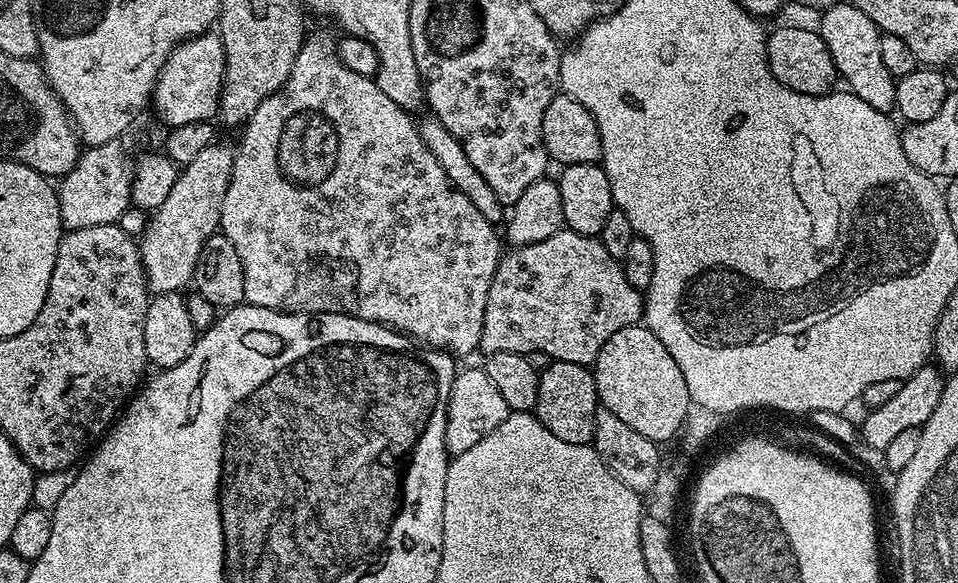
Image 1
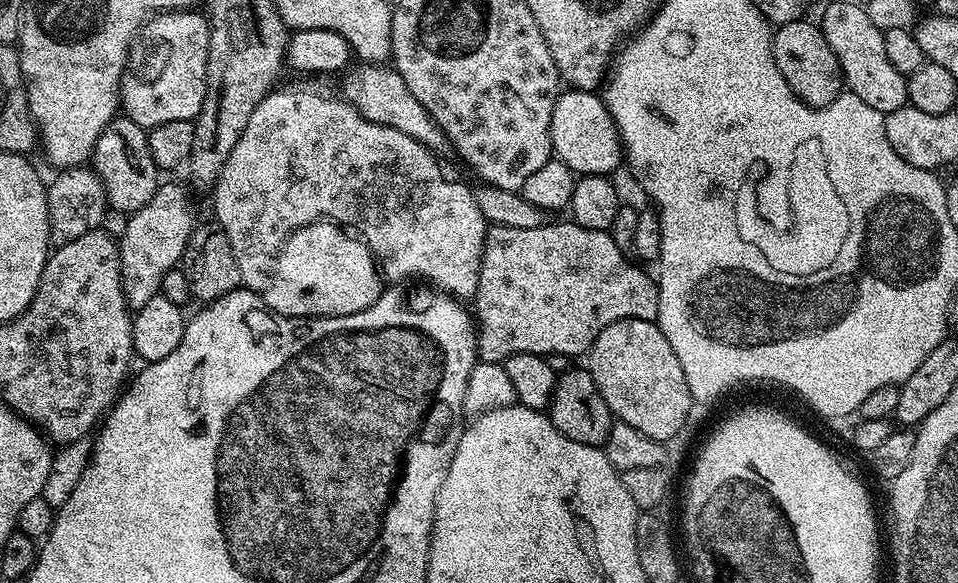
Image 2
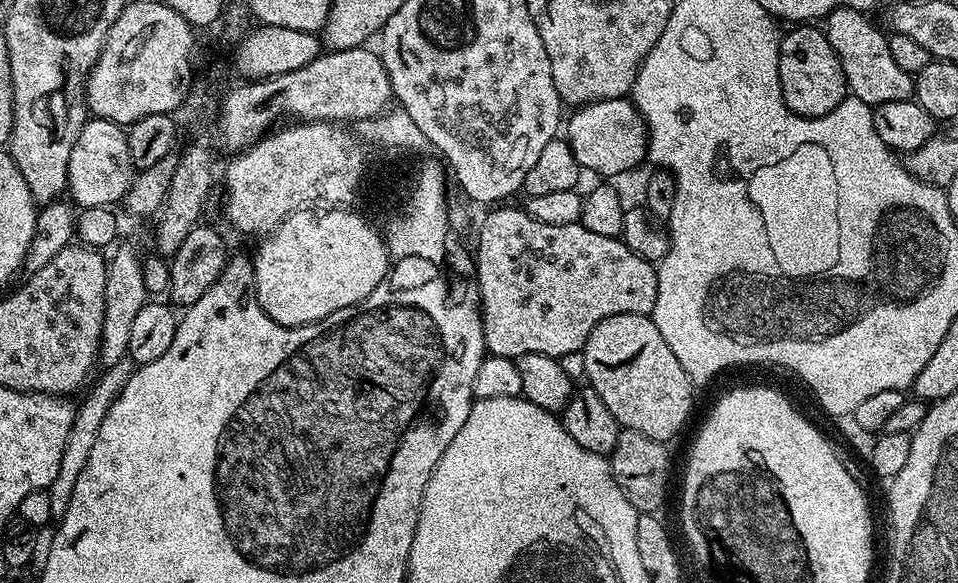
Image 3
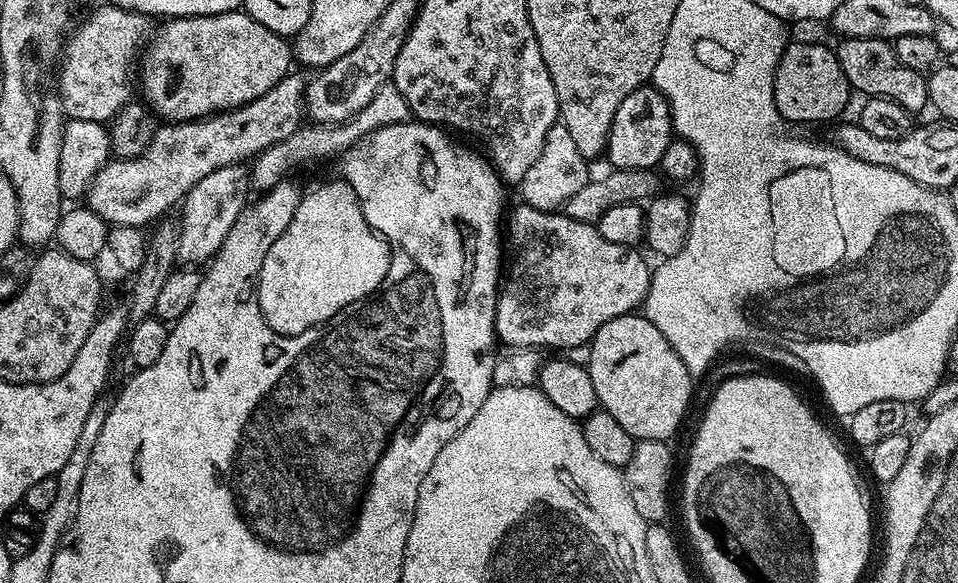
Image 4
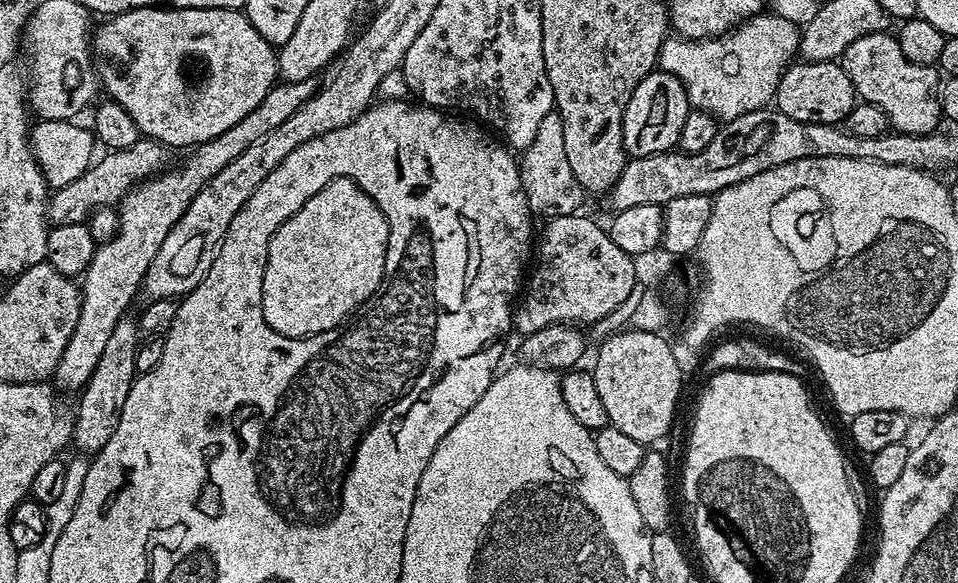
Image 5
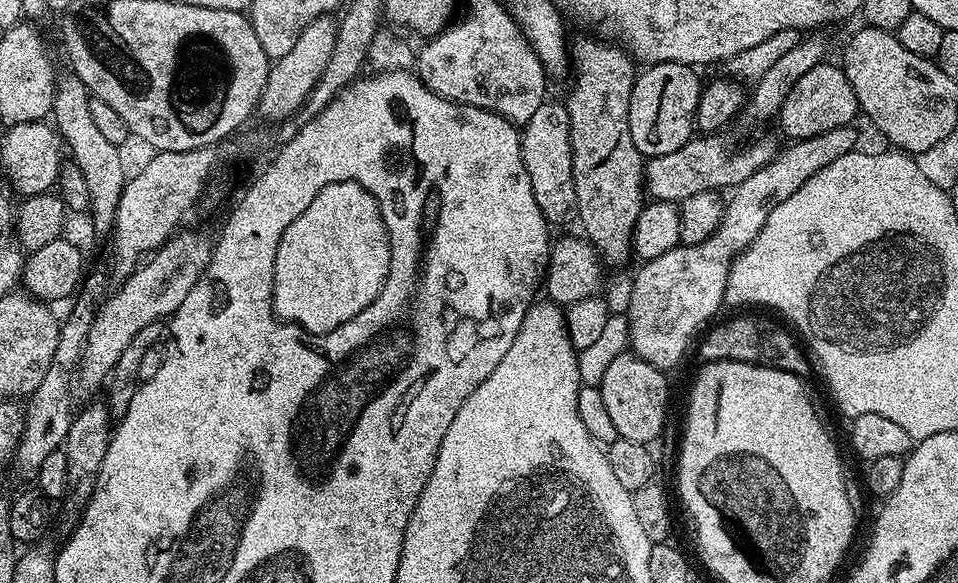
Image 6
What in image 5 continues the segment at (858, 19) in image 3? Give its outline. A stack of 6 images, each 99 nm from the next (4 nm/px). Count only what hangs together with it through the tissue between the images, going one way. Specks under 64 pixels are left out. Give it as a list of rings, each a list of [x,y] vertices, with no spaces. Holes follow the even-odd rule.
[[[875,32],[857,38],[846,46],[842,63],[857,97],[863,103],[882,106],[889,125],[895,131],[926,136],[941,127],[941,73],[935,67],[927,68],[918,66],[918,62],[910,62],[910,58],[902,54],[902,46],[898,46],[895,35]]]

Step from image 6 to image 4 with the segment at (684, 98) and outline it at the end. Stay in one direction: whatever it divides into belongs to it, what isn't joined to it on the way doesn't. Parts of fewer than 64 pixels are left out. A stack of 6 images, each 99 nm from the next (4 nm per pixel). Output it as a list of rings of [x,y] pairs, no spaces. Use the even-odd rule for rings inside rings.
[[[645,86],[634,90],[634,94],[630,94],[626,102],[618,106],[618,114],[614,114],[614,122],[610,126],[606,160],[612,163],[613,169],[652,170],[659,165],[672,139],[672,112],[668,108],[668,100],[654,86]]]

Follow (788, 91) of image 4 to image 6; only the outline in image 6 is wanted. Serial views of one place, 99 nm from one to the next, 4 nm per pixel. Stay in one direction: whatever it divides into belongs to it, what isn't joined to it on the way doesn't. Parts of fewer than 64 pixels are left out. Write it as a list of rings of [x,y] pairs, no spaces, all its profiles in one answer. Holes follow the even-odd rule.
[[[821,62],[818,66],[806,70],[806,74],[802,74],[798,82],[794,82],[794,90],[786,94],[786,102],[782,102],[778,123],[786,135],[792,136],[788,138],[793,141],[826,134],[826,130],[852,124],[855,116],[858,116],[856,95],[846,78],[843,67],[836,65],[835,68],[828,63]]]

